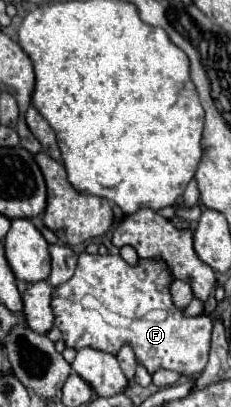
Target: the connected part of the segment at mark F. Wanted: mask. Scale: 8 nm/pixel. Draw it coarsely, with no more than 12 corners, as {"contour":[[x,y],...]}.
{"contour":[[81,252],[57,288],[69,348],[129,344],[197,376],[213,320],[185,318],[159,260]]}

